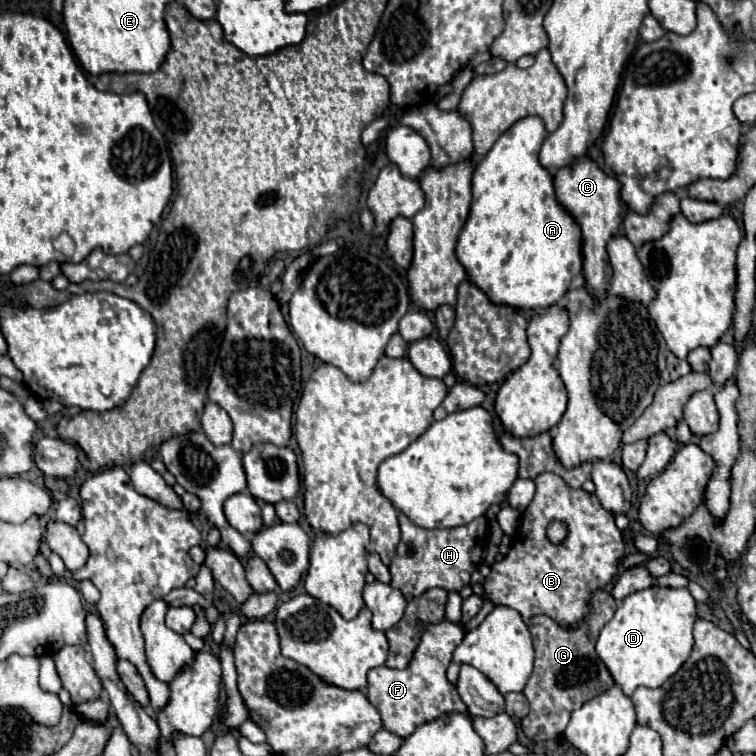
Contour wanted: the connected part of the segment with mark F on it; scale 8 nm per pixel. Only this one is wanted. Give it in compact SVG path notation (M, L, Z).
M483 608L471 622L467 624L453 624L449 620L441 622L441 624L431 624L431 626L423 626L423 636L421 642L415 650L415 656L411 660L411 664L405 670L391 670L387 666L379 666L373 668L367 674L369 686L367 686L367 698L369 702L379 710L381 718L383 718L383 726L387 730L391 730L393 734L399 734L401 738L407 738L415 732L417 726L427 724L435 718L439 718L445 712L465 712L465 706L455 690L453 684L449 684L445 670L451 662L453 650L457 648L457 644L463 640L463 636L473 630L479 620L483 620L493 608Z

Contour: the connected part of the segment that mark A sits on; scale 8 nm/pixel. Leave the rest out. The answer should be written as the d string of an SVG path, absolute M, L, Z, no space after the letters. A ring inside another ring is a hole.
M539 116L517 120L485 154L473 172L473 202L469 218L457 240L457 258L465 266L469 278L495 304L509 304L523 310L537 310L555 304L567 290L571 280L581 272L581 228L573 216L557 202L553 176L539 162L539 150L547 136Z

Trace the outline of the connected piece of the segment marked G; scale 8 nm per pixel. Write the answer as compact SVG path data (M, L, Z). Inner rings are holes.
M597 590L589 602L591 610L581 622L581 626L567 628L551 620L549 616L533 616L529 620L529 630L533 634L535 648L535 666L523 688L523 694L529 700L531 712L521 720L521 730L533 742L547 742L563 734L569 716L575 708L583 706L587 700L603 694L615 682L595 652L595 642L599 638L601 628L613 618L617 610L617 602L609 592Z

